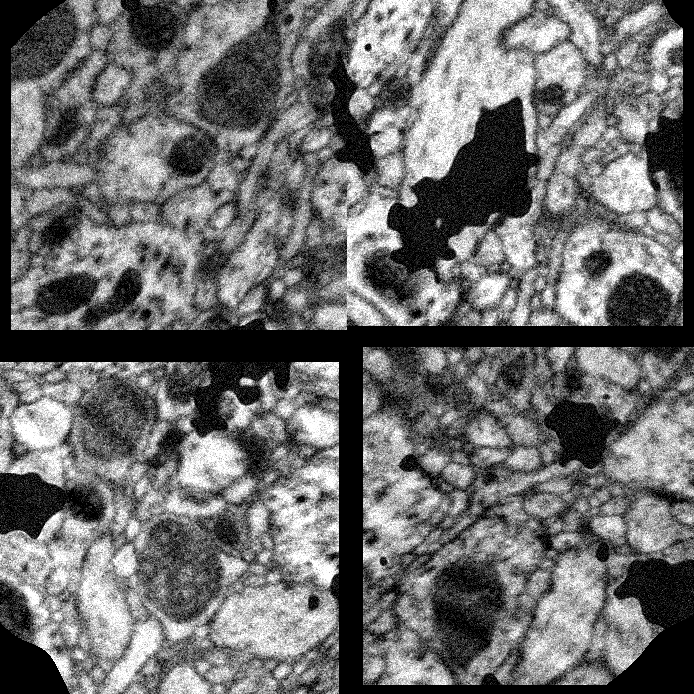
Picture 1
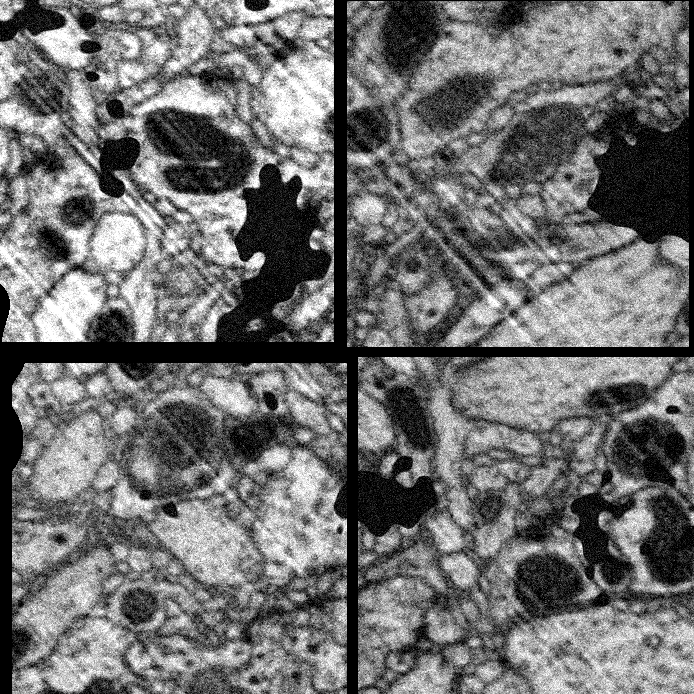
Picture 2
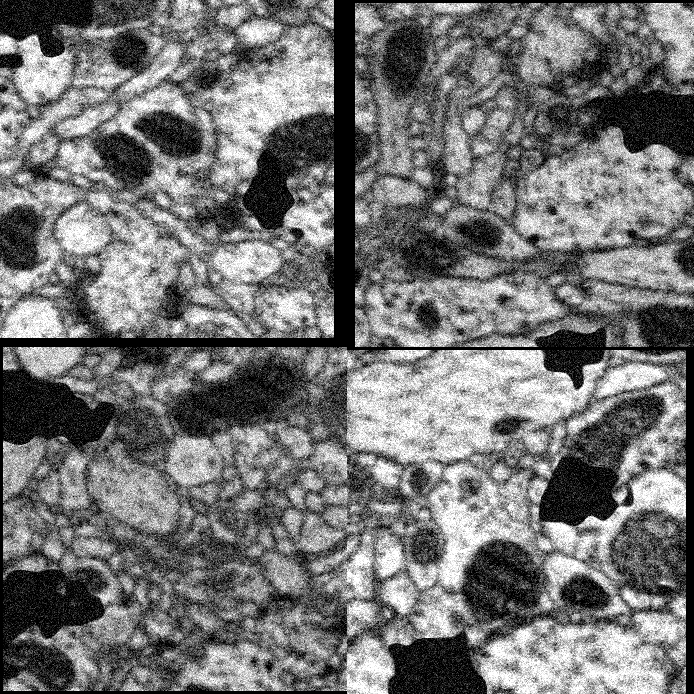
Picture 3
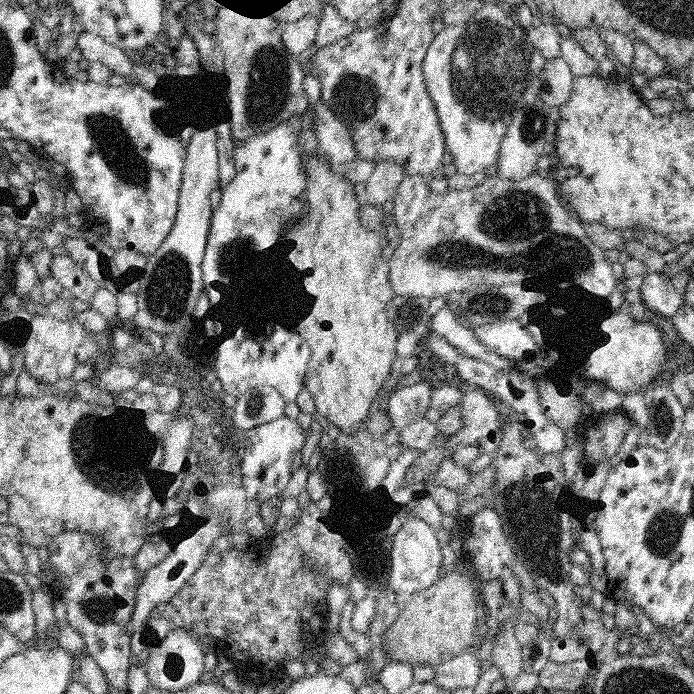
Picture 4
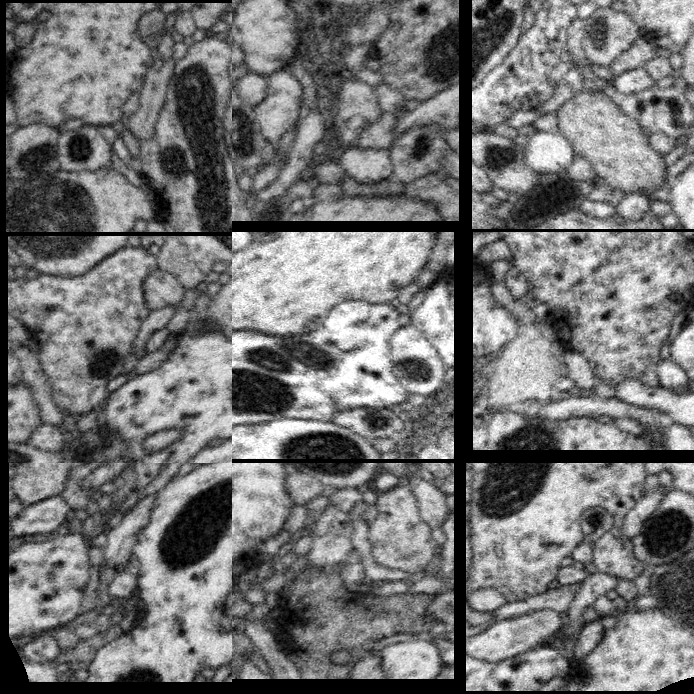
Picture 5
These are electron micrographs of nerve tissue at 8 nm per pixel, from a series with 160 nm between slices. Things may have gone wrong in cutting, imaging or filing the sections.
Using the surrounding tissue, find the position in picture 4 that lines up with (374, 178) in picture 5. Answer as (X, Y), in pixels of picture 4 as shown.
(410, 408)

